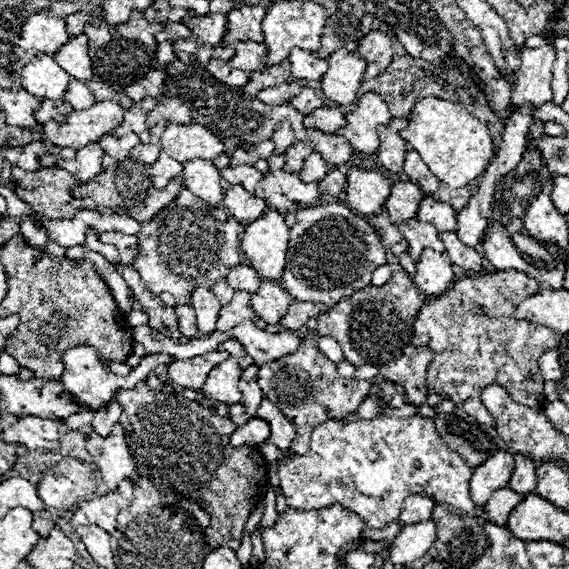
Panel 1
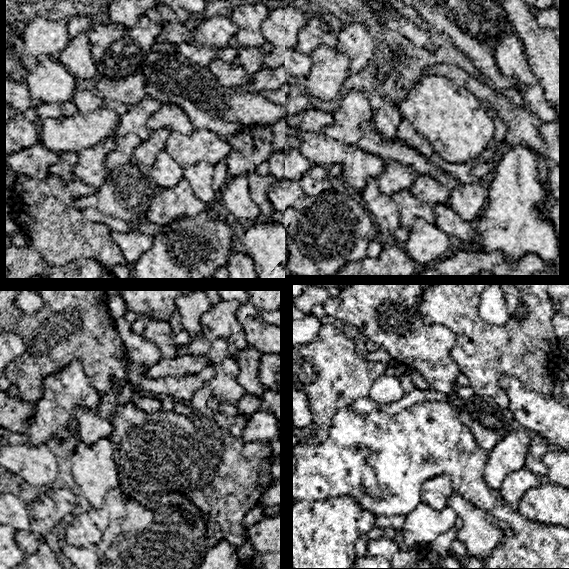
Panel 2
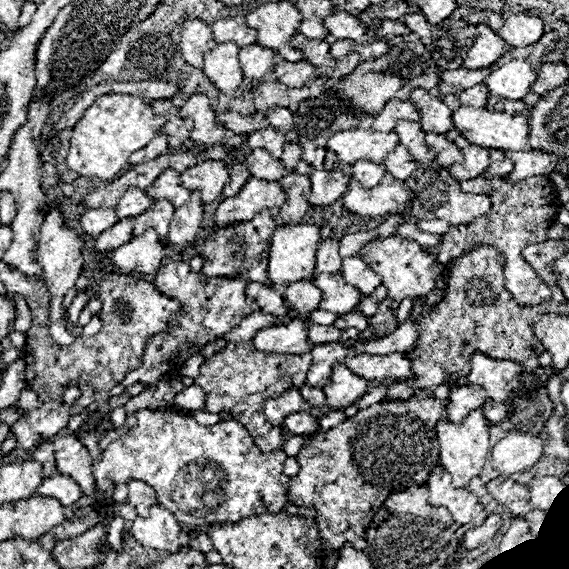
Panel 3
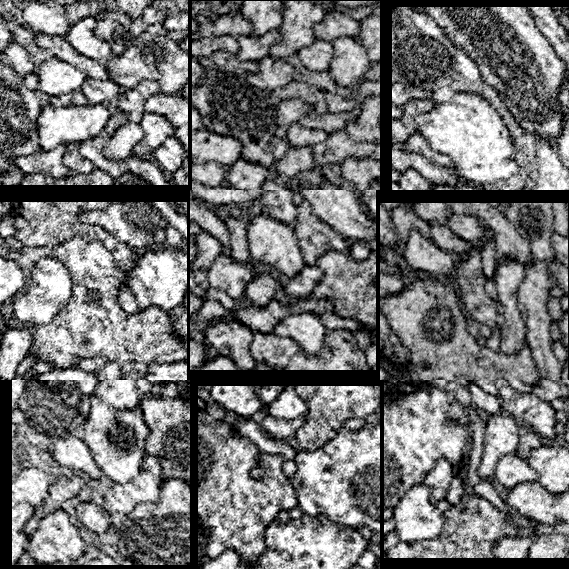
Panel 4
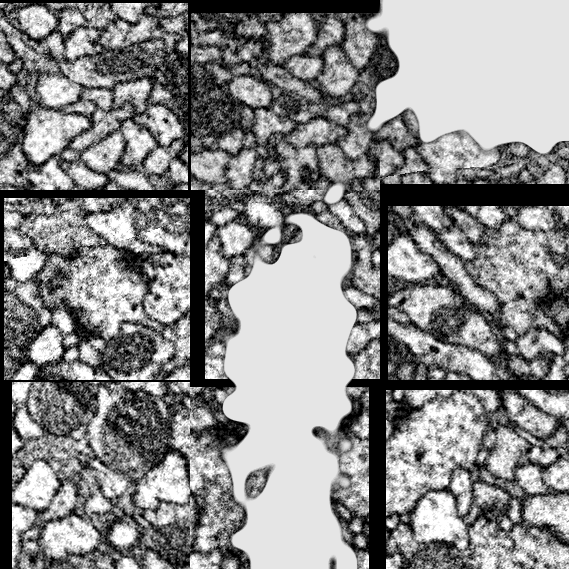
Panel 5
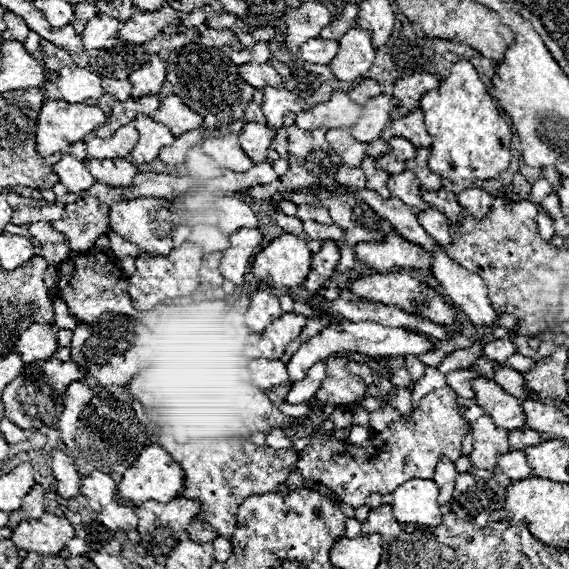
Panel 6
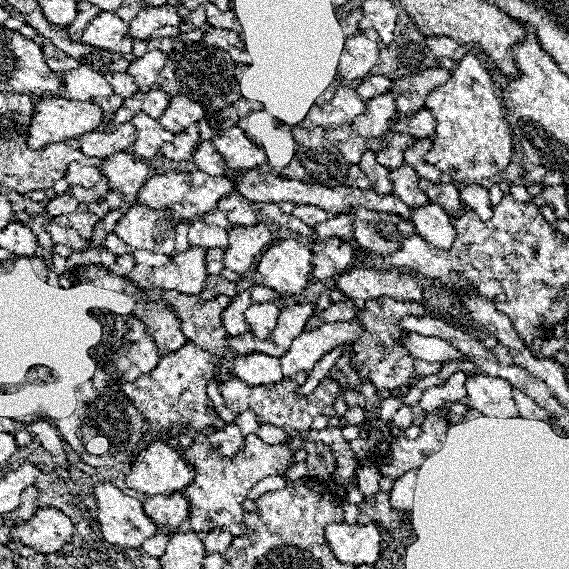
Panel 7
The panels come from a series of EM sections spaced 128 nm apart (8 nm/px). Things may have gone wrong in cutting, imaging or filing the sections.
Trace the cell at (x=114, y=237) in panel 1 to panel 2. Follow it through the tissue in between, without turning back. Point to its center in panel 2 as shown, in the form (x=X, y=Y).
(x=134, y=244)

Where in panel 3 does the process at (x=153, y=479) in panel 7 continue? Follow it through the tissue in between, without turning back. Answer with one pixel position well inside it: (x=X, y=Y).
(x=462, y=505)

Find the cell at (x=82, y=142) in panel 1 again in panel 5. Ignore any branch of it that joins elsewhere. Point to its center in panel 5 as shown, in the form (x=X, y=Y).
(x=48, y=132)

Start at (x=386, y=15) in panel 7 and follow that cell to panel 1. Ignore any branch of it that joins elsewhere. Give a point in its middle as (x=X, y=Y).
(x=376, y=48)

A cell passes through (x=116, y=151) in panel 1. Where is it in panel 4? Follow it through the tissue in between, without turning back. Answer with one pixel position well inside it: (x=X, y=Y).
(x=120, y=147)

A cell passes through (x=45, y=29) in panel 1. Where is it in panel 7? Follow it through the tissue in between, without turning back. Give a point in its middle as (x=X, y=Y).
(x=61, y=10)

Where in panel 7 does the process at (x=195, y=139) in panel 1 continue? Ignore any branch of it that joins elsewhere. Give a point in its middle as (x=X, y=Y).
(x=239, y=152)

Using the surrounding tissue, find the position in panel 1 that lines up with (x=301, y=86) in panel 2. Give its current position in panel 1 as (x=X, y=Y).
(x=318, y=86)

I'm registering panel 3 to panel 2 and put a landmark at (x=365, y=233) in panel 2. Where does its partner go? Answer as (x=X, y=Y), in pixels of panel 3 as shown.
(x=199, y=254)

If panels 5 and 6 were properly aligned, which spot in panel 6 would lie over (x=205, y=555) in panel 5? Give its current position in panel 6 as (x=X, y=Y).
(x=202, y=551)

